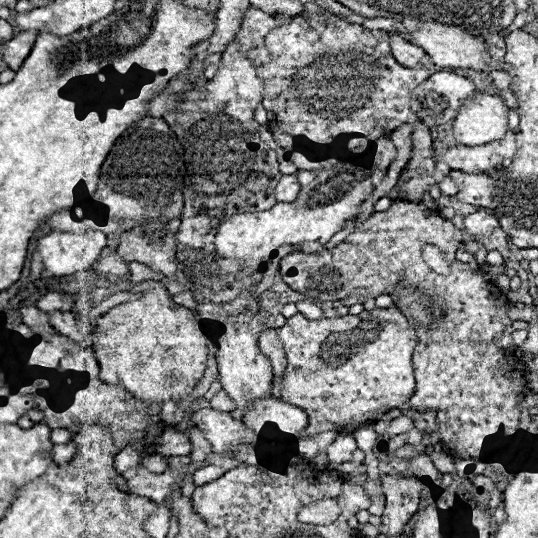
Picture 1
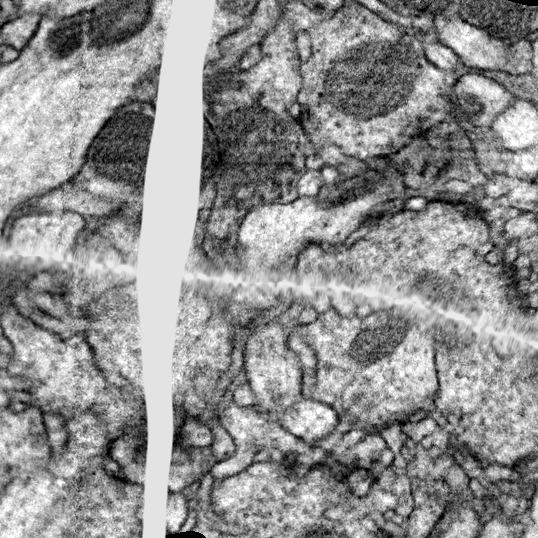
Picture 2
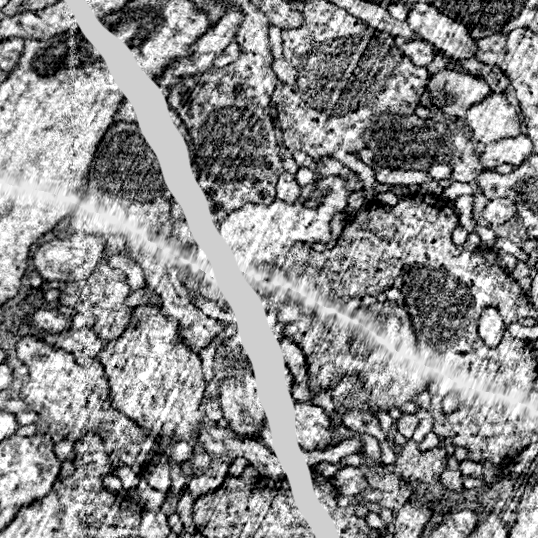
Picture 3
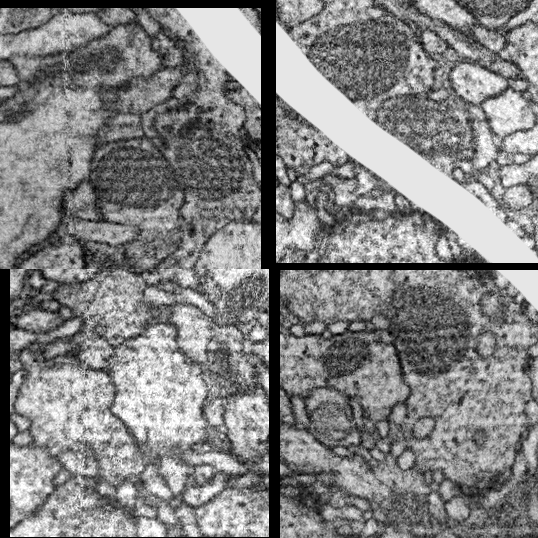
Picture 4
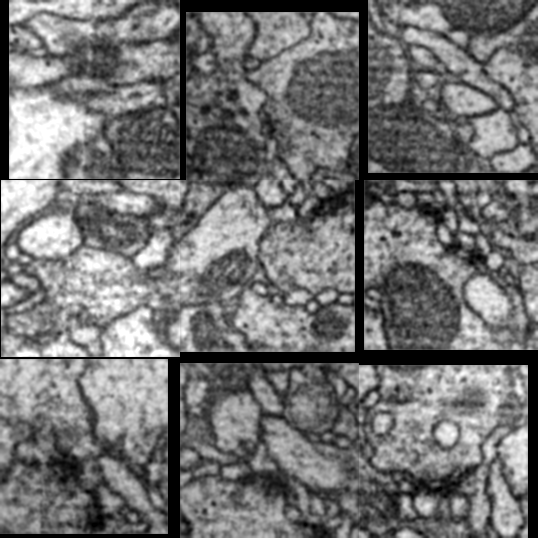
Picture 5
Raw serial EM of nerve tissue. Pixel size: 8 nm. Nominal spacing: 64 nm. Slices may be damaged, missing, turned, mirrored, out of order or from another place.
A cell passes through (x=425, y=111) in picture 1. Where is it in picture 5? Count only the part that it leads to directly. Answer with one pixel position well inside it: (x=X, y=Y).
(x=462, y=99)

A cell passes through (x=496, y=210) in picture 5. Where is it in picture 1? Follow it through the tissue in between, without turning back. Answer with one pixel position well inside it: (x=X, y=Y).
(x=481, y=224)

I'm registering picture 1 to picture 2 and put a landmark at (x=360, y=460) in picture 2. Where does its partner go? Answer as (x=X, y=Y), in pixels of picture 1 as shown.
(x=331, y=461)

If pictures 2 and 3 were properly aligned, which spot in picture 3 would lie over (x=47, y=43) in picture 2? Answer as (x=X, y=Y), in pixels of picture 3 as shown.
(x=34, y=62)

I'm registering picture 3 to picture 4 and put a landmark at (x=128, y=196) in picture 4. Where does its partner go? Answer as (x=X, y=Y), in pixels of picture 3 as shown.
(x=127, y=187)

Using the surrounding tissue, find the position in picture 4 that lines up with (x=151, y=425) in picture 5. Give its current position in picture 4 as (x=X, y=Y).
(x=184, y=454)

